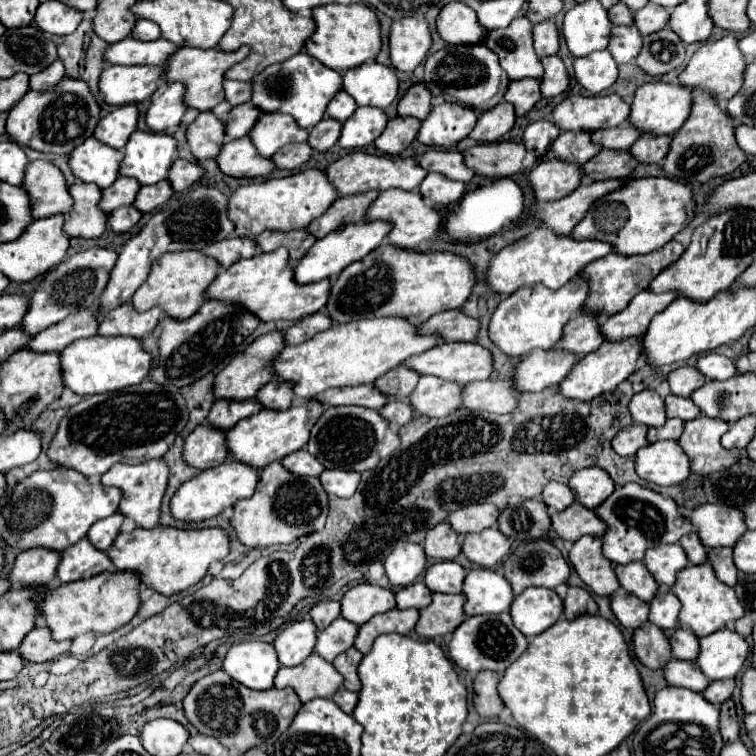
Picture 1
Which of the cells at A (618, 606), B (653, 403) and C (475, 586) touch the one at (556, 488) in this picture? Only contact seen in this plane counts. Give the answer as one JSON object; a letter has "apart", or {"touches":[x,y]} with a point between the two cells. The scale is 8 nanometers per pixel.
{"A":"apart","B":"apart","C":"apart"}

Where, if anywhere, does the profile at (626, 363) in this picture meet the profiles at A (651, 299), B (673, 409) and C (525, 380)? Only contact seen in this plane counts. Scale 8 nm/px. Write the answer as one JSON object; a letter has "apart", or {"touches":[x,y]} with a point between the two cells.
{"A":{"touches":[622,339]},"B":"apart","C":{"touches":[569,372]}}

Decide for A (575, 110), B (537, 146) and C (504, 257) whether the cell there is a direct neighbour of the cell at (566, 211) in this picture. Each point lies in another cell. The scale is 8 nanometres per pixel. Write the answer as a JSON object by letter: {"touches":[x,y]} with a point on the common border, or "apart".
{"A":"apart","B":"apart","C":{"touches":[555,231]}}

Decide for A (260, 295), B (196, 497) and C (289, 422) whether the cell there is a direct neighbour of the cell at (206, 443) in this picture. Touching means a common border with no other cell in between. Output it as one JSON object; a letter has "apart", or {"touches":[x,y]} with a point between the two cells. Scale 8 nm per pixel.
{"A":"apart","B":{"touches":[213,466]},"C":{"touches":[227,444]}}

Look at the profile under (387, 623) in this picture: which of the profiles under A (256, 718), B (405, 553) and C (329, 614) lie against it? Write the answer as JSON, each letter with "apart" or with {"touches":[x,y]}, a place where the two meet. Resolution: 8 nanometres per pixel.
{"A":"apart","B":"apart","C":"apart"}

